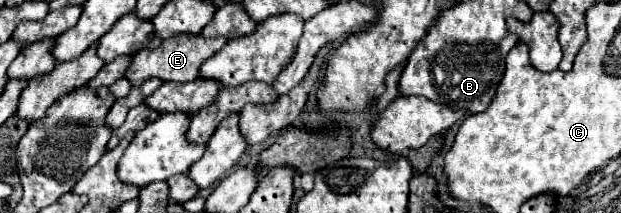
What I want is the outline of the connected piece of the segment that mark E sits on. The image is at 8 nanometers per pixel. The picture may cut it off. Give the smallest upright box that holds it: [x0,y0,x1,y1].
[125,36,227,88]

